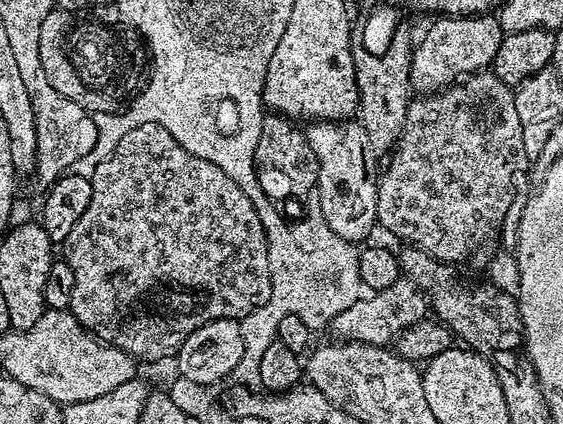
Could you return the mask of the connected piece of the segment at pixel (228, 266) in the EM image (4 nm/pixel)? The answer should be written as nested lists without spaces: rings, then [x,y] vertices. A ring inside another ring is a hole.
[[[121,131],[117,144],[108,152],[107,161],[103,161],[91,174],[93,188],[91,189],[91,205],[87,205],[87,213],[79,217],[79,228],[67,233],[63,244],[63,262],[71,265],[71,273],[75,275],[75,289],[71,289],[70,311],[86,331],[97,336],[103,343],[126,351],[138,361],[144,359],[165,359],[176,356],[177,351],[187,341],[187,337],[195,329],[207,325],[216,319],[236,319],[240,321],[251,314],[253,310],[267,305],[272,301],[272,275],[269,272],[268,249],[264,227],[259,216],[255,213],[255,205],[251,205],[251,197],[219,169],[211,161],[203,161],[203,157],[195,157],[195,153],[187,153],[175,137],[169,137],[169,145],[163,147],[147,147],[147,155],[143,155],[141,147],[133,147],[129,143],[129,131]]]

